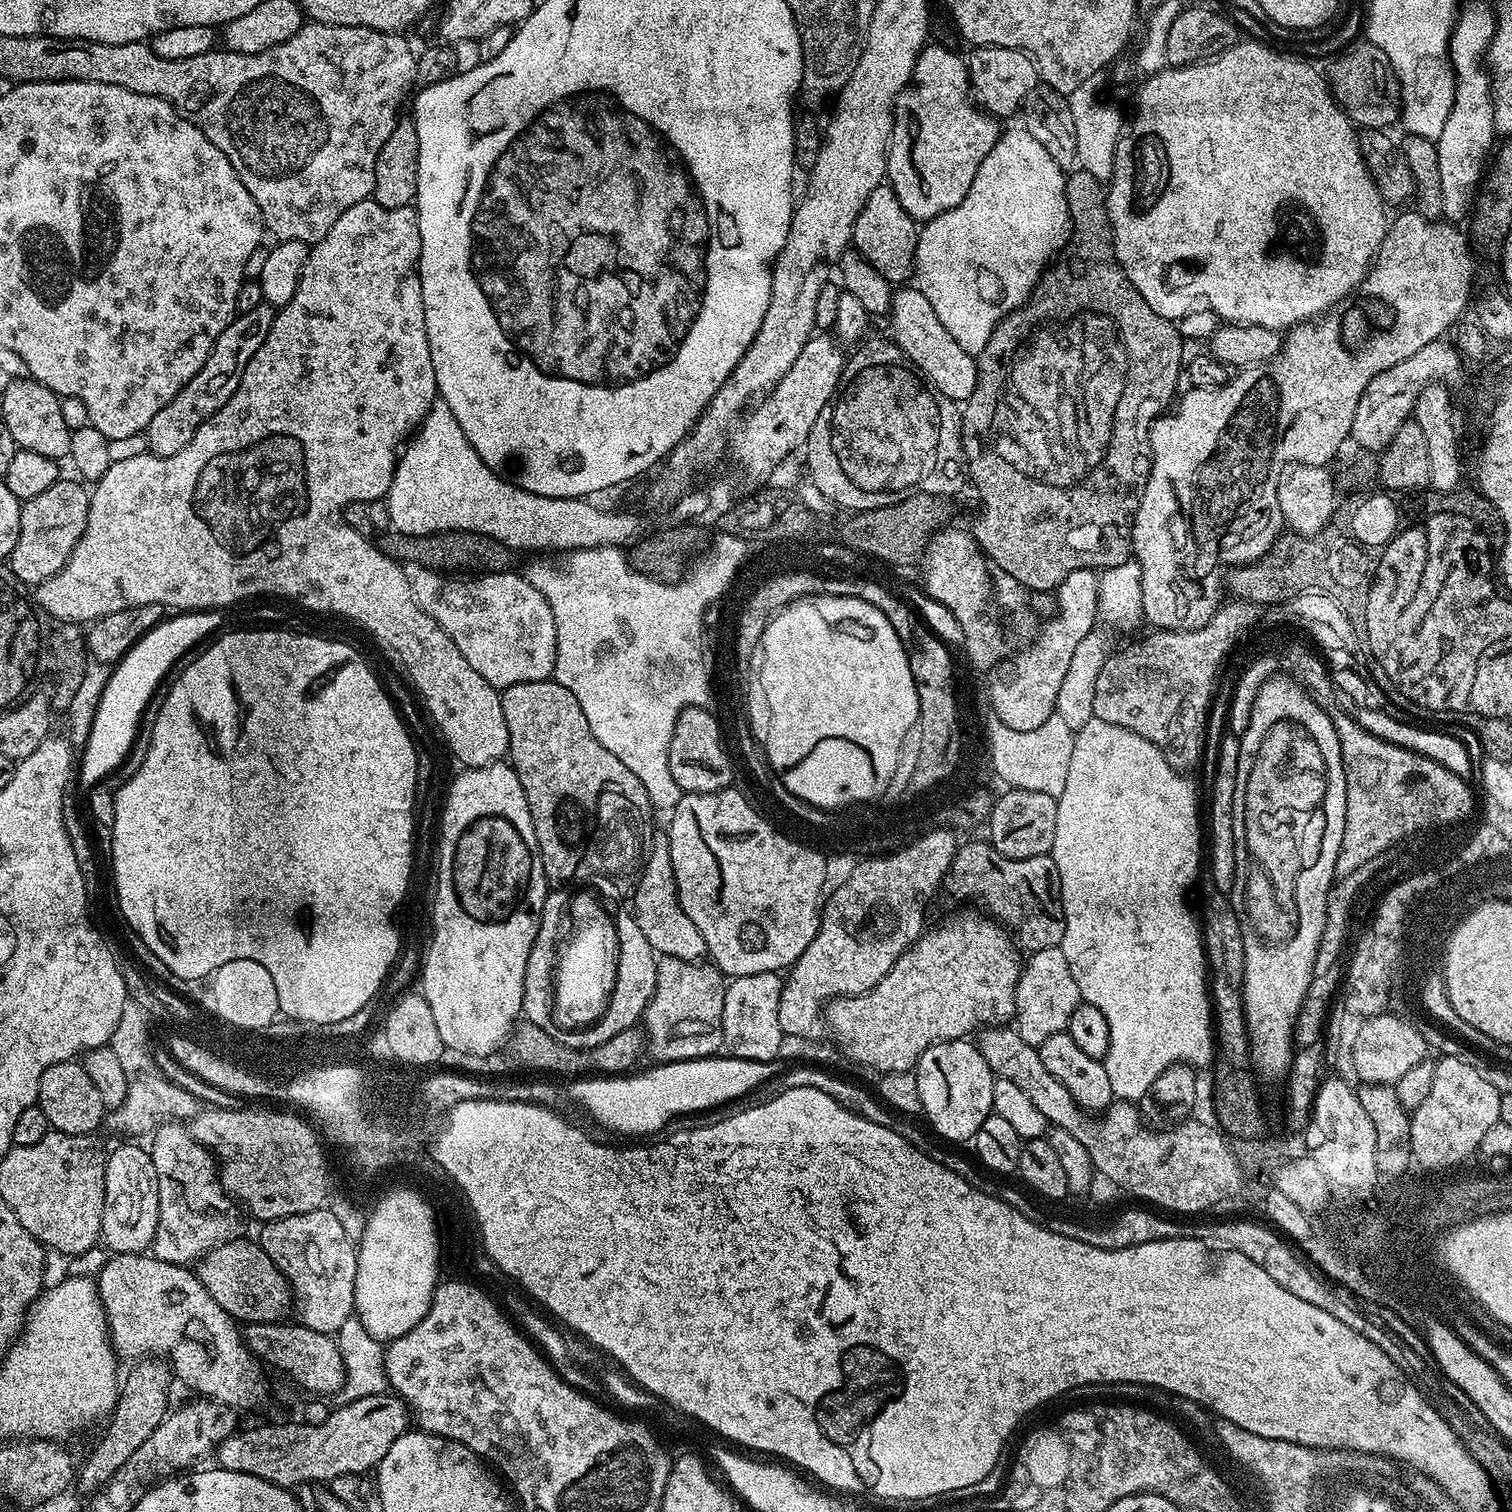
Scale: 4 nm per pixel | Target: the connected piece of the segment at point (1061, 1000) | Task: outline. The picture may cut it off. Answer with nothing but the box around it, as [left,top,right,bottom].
[1016,948,1081,1045]

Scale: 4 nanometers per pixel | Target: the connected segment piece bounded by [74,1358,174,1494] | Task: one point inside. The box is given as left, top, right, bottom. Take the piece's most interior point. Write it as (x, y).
(142, 1402)

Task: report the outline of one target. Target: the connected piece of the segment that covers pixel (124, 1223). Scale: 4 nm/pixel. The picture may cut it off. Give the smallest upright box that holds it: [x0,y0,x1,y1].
[100,1142,158,1253]

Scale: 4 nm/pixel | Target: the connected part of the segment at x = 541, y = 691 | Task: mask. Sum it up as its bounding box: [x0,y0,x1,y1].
[500,681,654,897]

